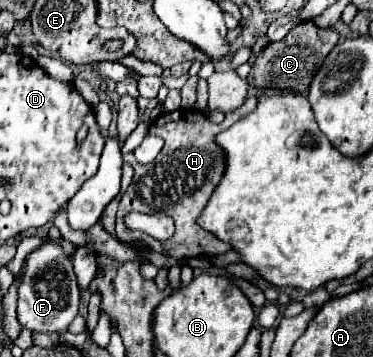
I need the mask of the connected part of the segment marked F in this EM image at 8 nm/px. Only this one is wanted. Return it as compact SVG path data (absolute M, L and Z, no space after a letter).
M47 241L41 247L33 249L25 257L25 273L19 283L19 297L17 297L17 321L21 327L29 331L41 333L63 333L67 325L73 321L79 309L79 289L73 273L73 261L63 251L61 243Z

